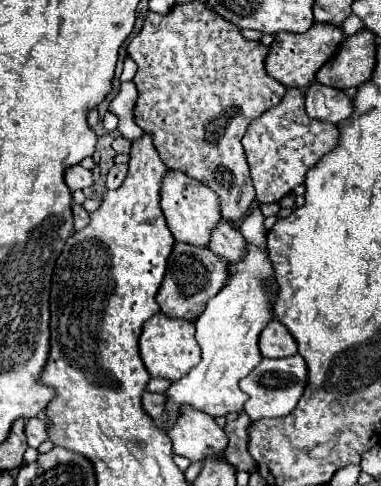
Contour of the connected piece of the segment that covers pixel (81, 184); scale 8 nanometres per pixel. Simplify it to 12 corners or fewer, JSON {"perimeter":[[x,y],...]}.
{"perimeter":[[83,166],[65,170],[71,190],[83,190],[93,184],[91,170]]}

